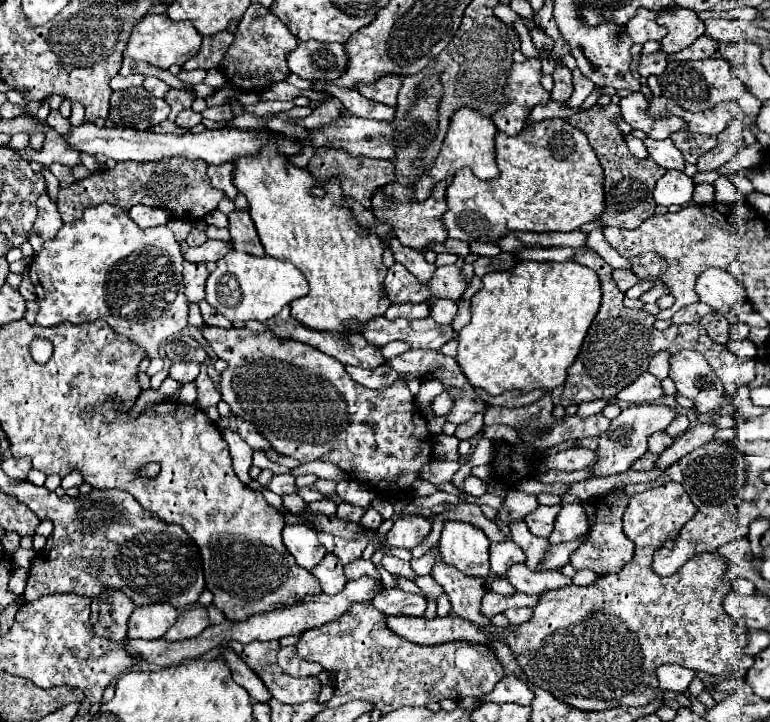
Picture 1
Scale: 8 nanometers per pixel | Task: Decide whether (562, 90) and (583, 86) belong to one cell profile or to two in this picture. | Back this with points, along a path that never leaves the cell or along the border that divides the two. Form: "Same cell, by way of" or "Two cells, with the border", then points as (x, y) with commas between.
Two cells, with the border (566, 103), (572, 96), (574, 90), (571, 71)

